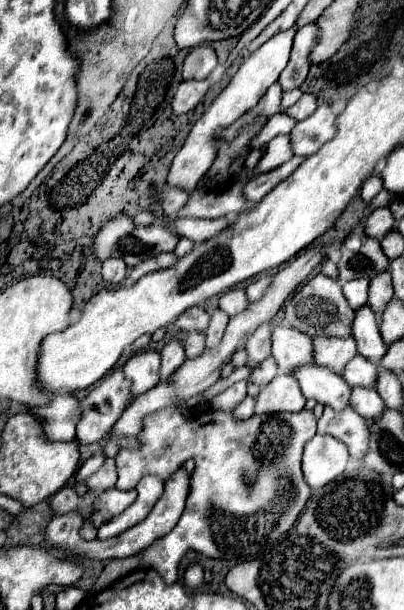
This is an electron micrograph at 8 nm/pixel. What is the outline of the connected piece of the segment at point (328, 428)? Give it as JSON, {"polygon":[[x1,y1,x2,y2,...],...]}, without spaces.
{"polygon":[[327,406,323,416,317,422,317,432,331,434,333,438,345,442,351,458,357,462,361,462,363,456,367,454,369,426,359,414,355,414,355,410,351,410,351,406,347,410,341,410,341,412,331,410]]}

